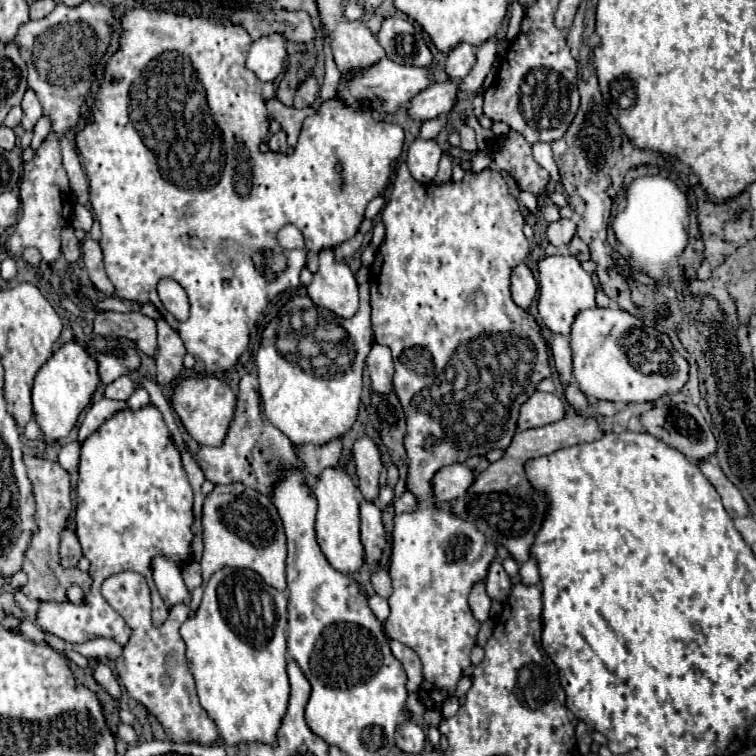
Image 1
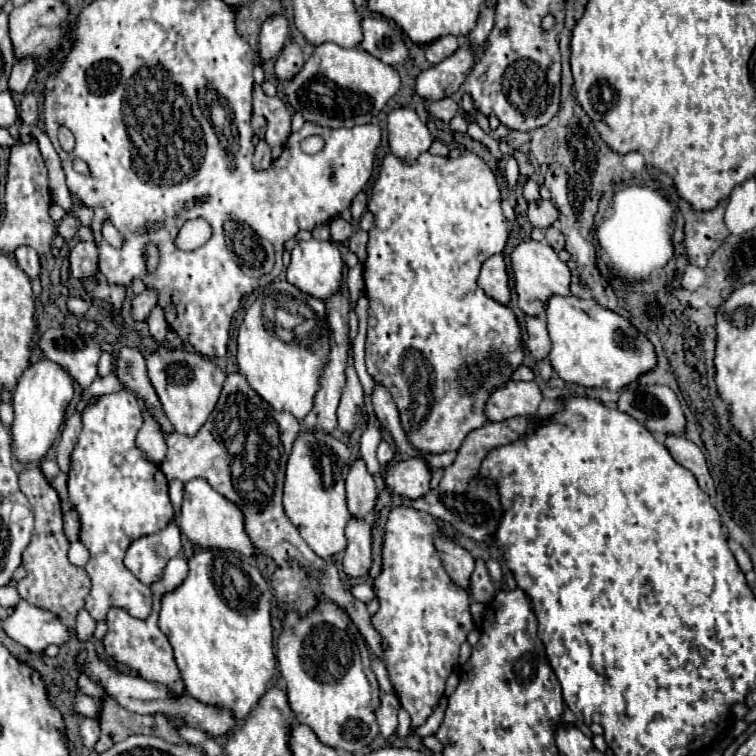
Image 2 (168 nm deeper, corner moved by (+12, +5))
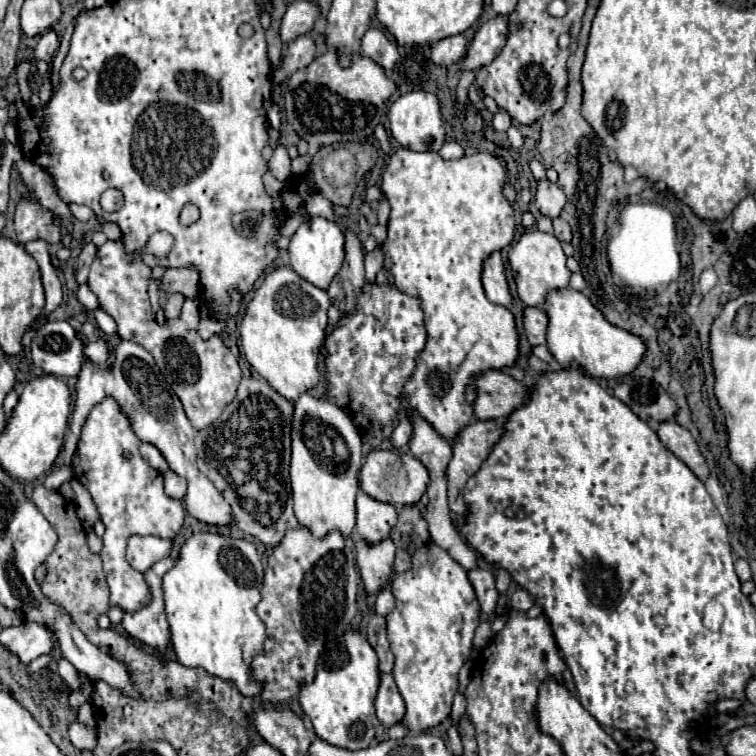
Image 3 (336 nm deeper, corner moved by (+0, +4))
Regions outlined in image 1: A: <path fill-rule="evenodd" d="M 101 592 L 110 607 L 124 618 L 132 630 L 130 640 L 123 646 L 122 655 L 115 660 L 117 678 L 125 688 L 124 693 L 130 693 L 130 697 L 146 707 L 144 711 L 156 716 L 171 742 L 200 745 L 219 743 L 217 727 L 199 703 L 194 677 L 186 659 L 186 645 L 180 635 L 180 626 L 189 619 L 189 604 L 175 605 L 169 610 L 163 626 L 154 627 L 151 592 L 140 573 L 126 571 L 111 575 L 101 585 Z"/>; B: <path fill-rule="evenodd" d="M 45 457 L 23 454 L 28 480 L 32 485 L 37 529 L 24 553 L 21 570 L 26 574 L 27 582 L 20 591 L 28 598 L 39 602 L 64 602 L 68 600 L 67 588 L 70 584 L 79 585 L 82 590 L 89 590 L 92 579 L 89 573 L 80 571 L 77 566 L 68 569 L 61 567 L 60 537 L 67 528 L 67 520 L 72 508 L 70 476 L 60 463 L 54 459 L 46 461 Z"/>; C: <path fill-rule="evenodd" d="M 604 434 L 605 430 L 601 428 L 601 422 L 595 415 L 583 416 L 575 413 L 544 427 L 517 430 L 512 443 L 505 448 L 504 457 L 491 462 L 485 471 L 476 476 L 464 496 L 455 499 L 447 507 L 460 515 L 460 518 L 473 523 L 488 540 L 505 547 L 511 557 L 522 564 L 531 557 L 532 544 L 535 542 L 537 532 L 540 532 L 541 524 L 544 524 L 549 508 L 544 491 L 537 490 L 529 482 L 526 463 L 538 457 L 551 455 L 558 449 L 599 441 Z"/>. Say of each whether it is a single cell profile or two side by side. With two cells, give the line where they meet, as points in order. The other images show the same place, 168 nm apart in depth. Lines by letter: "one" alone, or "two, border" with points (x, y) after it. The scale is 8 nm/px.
A: one
B: one
C: one

